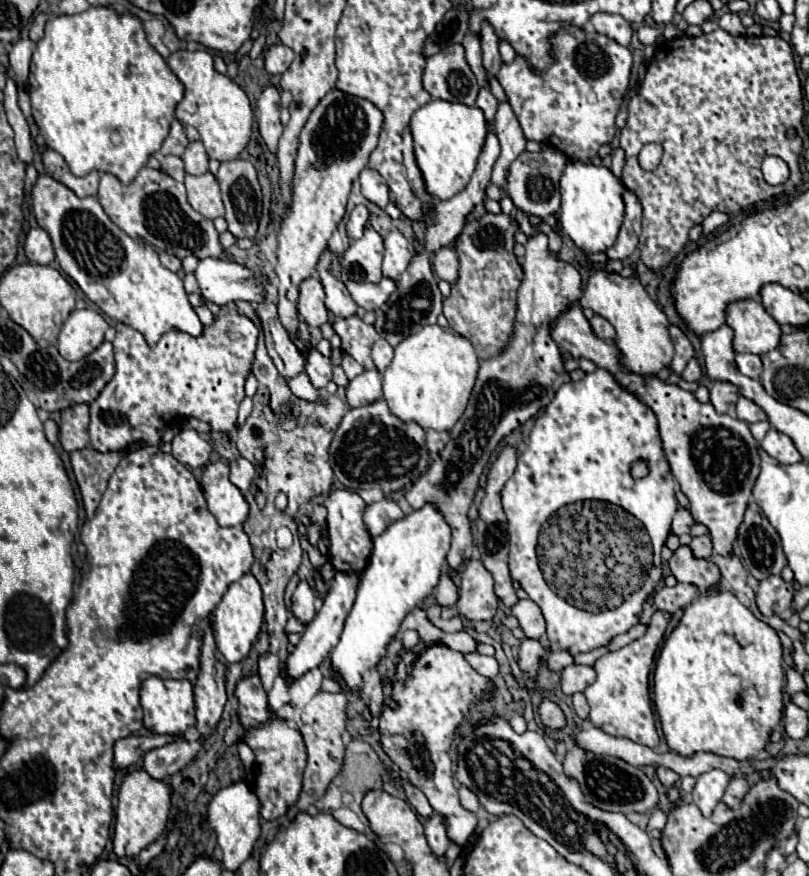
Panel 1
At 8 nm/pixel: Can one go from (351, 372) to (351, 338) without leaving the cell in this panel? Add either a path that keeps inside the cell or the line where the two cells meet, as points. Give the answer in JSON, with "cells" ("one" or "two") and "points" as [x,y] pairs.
{"cells":"two","points":[[344,353],[348,353],[349,355],[351,355],[351,357],[353,357],[355,361],[358,361],[361,365],[363,365],[363,367],[366,370]]}

